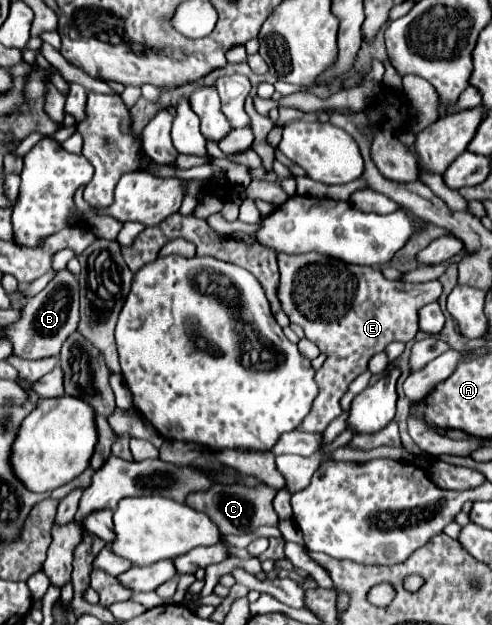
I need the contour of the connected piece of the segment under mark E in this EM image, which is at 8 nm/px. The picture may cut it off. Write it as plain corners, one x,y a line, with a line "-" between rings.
279,253
277,261
281,273
279,301
283,311
291,323
303,327
305,337
327,355
323,367
315,375
319,395
311,413
299,425
305,433
323,433
325,427
343,413
341,397
347,393
353,379
367,371
369,359
385,351
385,347
393,341
407,343
415,337
417,311
423,305
437,301
443,285
437,279
403,285
399,281
385,279
379,269
347,265
319,253

